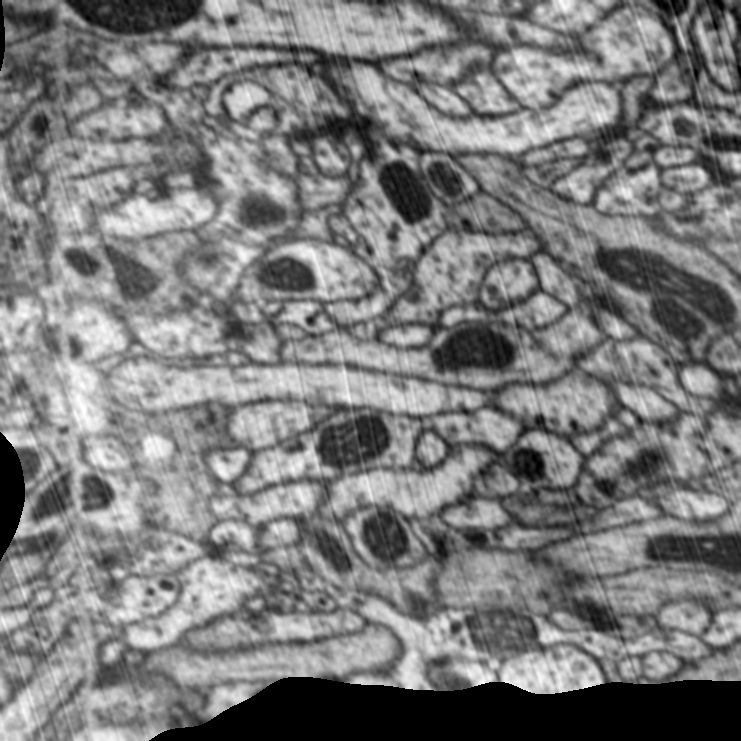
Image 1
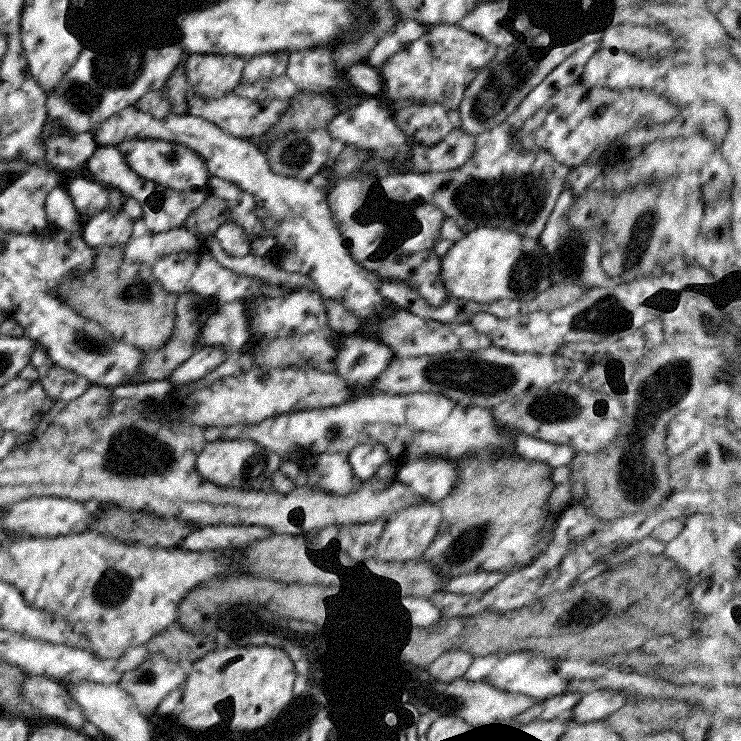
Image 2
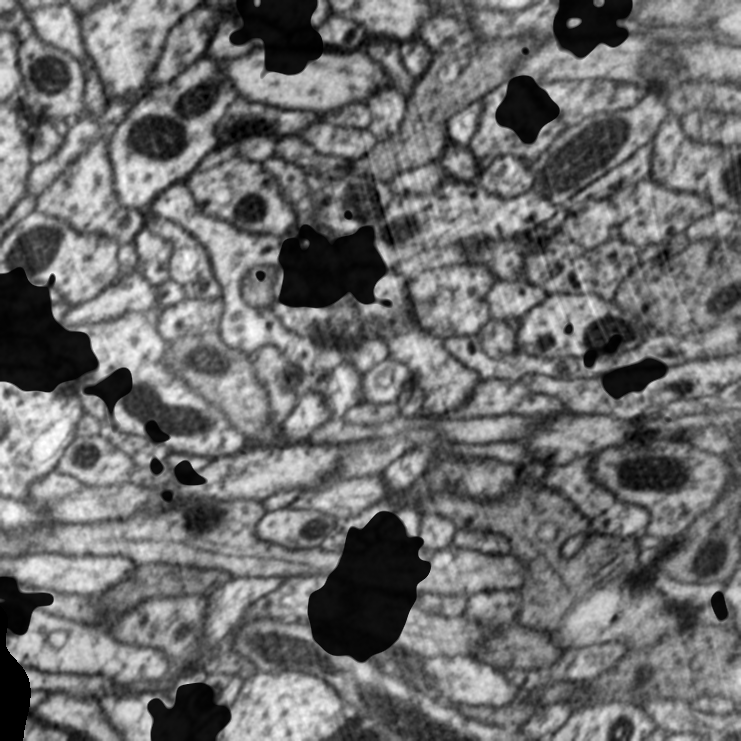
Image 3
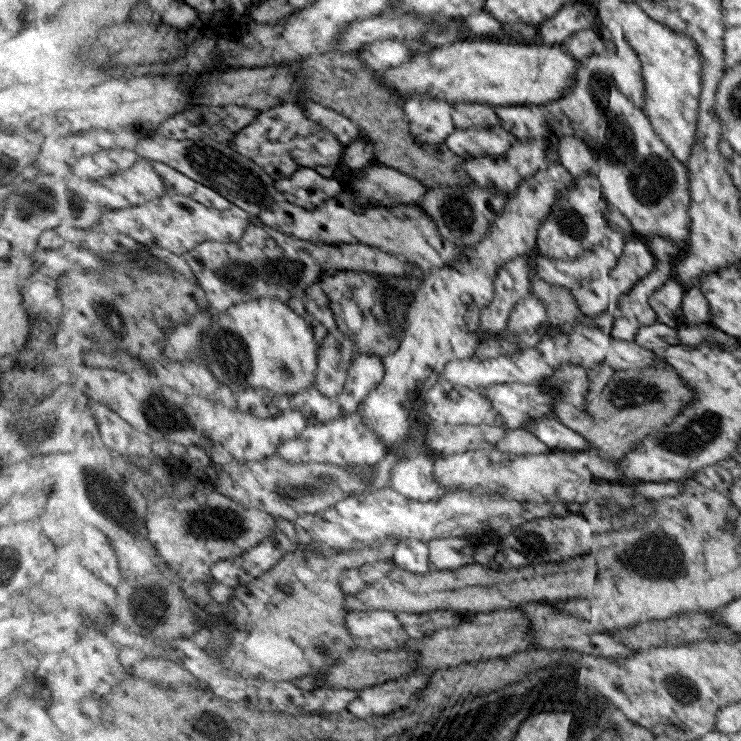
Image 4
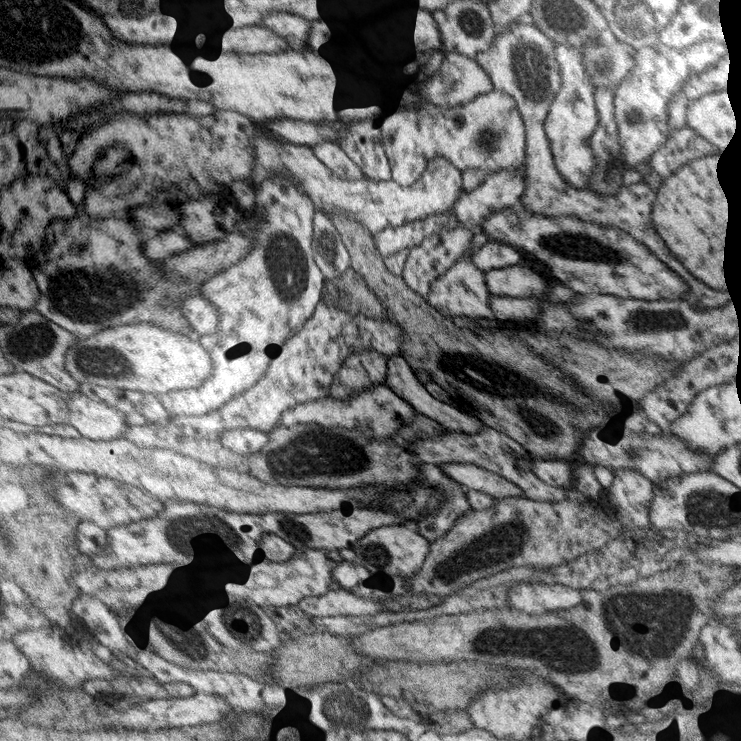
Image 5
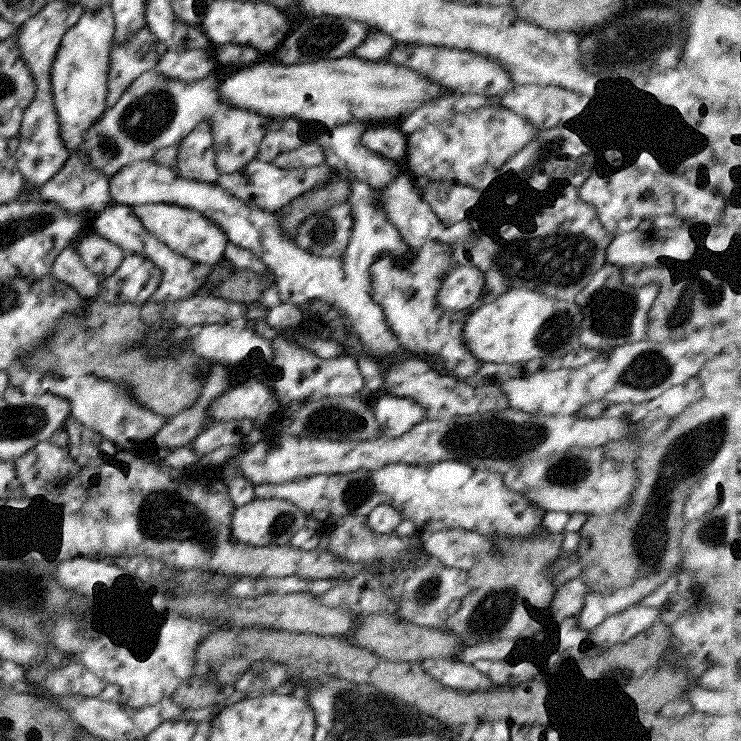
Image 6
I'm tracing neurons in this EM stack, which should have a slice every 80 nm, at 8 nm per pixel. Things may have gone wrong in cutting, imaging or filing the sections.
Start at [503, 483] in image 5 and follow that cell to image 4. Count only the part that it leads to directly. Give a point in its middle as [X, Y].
[551, 431]

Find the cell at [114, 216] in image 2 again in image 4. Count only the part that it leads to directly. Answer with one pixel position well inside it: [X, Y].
[655, 338]

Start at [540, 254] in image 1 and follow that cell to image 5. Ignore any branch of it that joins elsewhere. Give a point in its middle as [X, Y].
[402, 378]

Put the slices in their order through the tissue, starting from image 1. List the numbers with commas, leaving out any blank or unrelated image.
1, 5, 6, 2, 4, 3

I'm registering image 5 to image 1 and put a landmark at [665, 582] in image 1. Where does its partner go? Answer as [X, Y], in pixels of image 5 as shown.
[485, 679]

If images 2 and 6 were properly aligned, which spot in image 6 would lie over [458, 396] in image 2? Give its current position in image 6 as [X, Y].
[477, 461]

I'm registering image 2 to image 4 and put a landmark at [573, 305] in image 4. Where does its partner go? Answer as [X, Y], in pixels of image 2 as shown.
[182, 224]

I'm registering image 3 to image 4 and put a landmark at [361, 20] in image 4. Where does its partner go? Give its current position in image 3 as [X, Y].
[434, 19]

